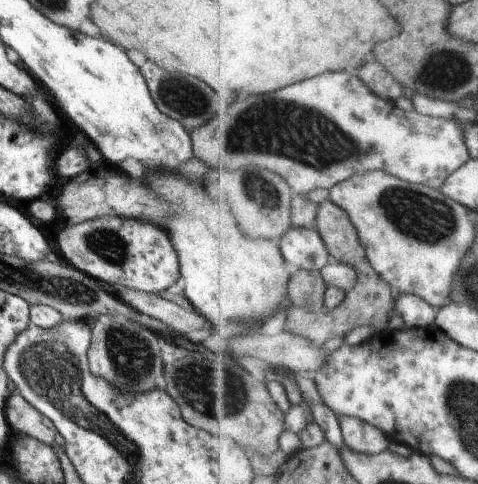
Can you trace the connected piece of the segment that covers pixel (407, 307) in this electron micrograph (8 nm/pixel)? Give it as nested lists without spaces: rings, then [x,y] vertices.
[[[395,294],[395,306],[402,317],[406,328],[422,329],[435,326],[438,313],[433,310],[429,302],[415,294]]]

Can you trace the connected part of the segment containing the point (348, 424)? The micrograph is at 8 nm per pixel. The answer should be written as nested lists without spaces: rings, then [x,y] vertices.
[[[341,416],[338,419],[343,431],[343,438],[353,450],[366,456],[374,456],[385,452],[391,446],[392,441],[389,436],[383,430],[371,426],[369,422],[363,422],[355,416]]]

